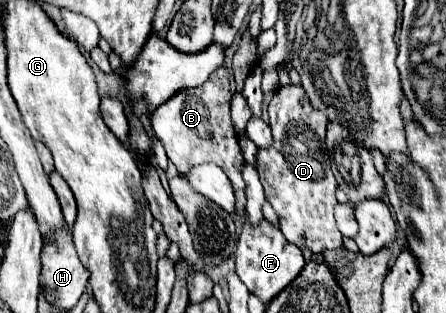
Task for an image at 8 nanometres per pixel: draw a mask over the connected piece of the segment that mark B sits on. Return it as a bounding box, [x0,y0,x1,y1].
[152,66,246,212]

